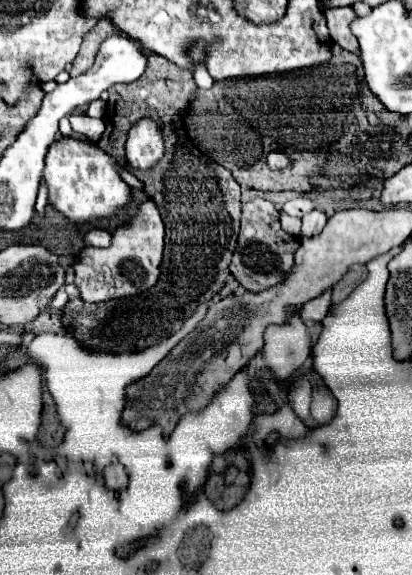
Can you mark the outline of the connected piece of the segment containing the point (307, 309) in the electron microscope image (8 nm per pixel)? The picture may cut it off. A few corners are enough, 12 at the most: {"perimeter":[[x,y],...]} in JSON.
{"perimeter":[[330,290],[300,308],[304,322],[320,322],[330,310]]}

